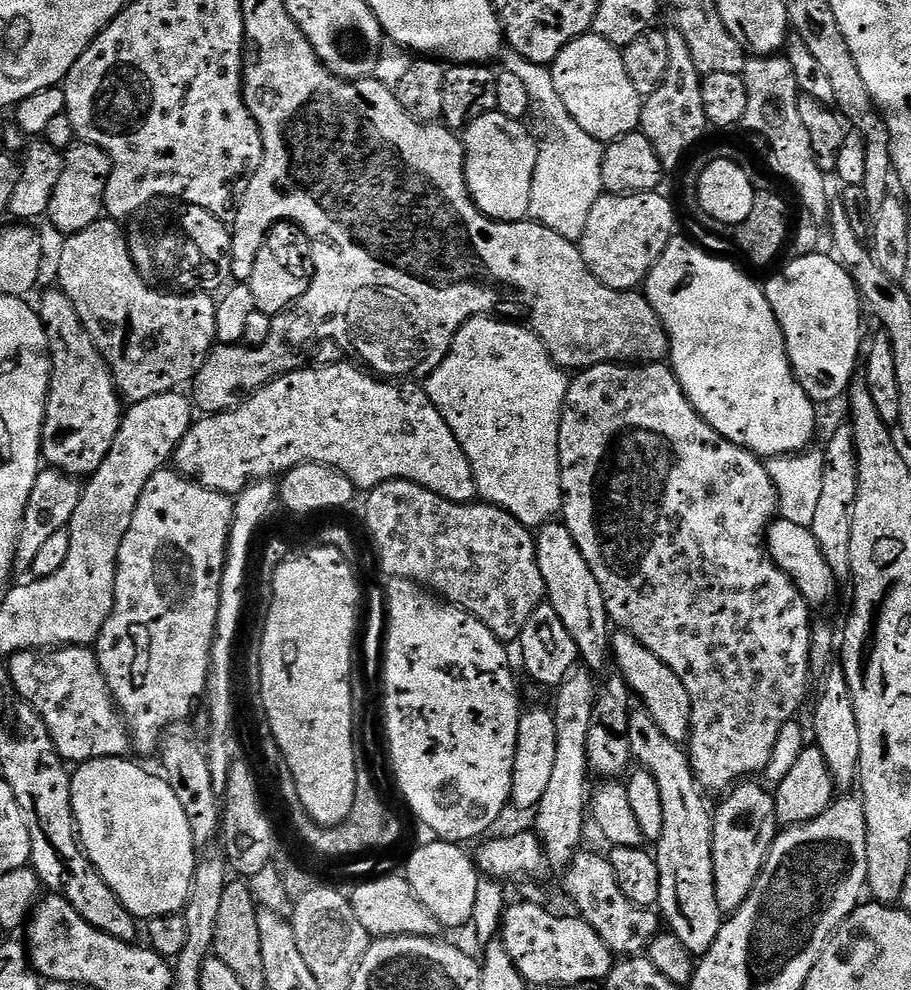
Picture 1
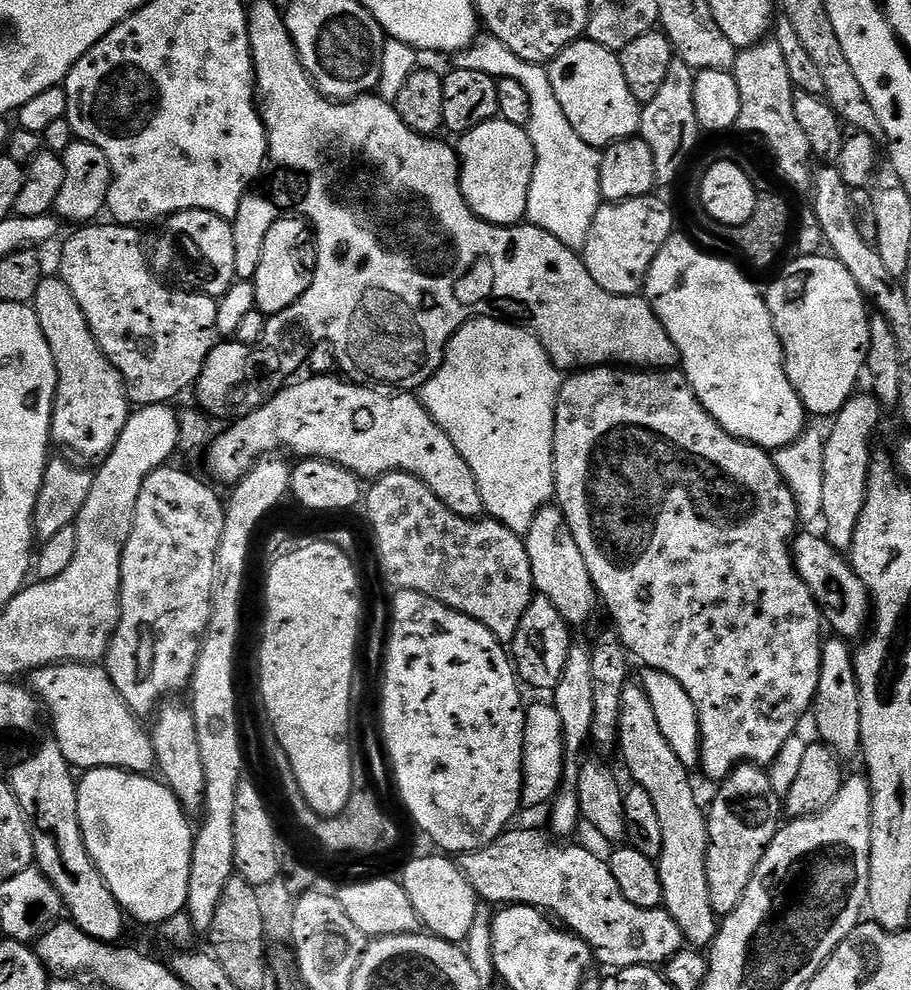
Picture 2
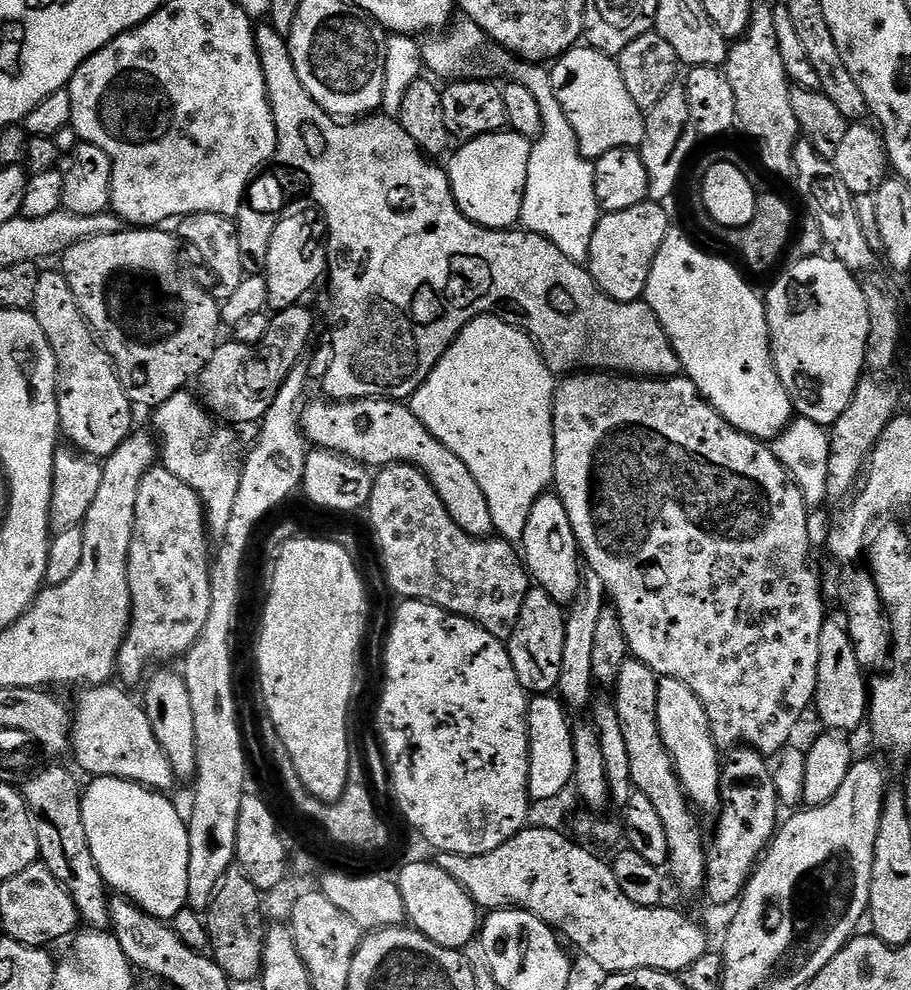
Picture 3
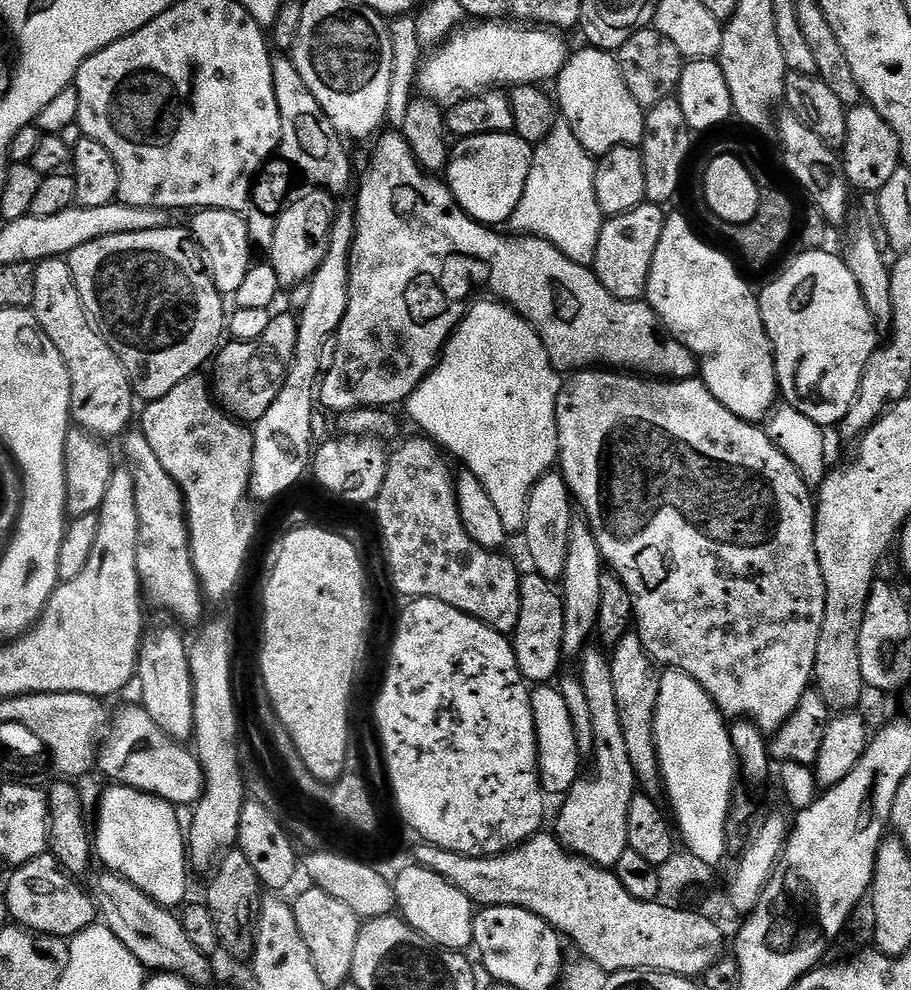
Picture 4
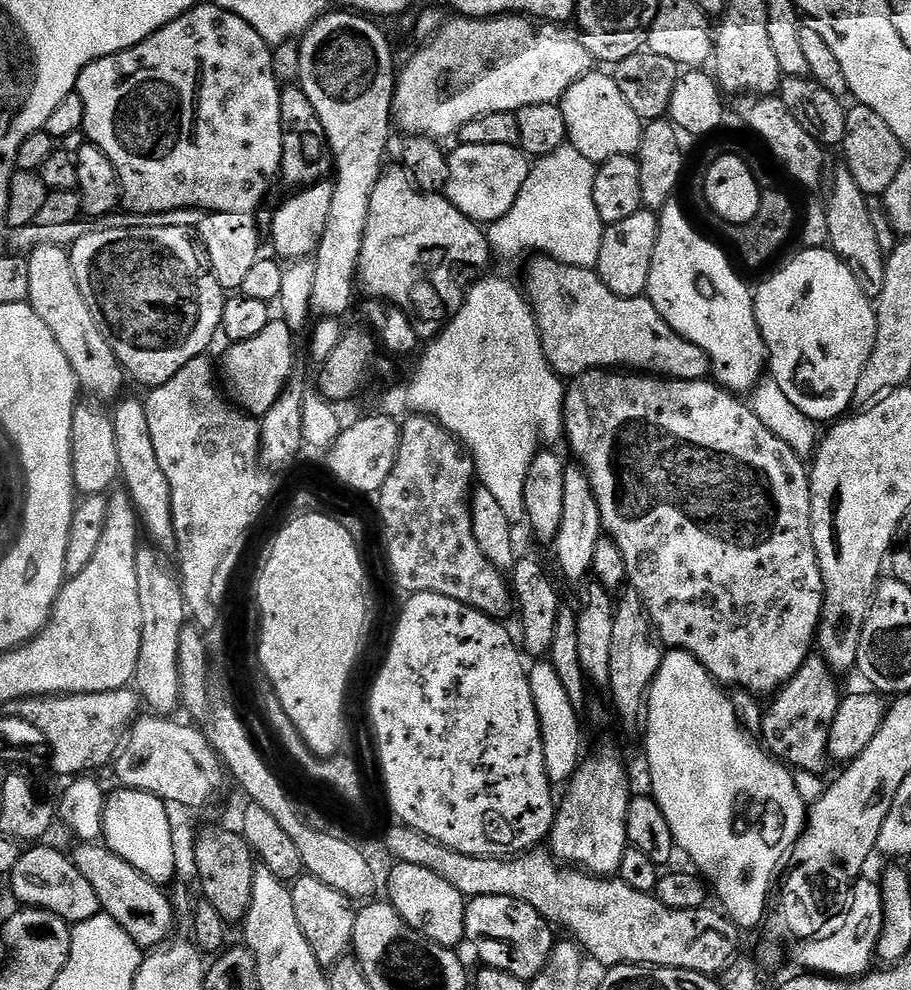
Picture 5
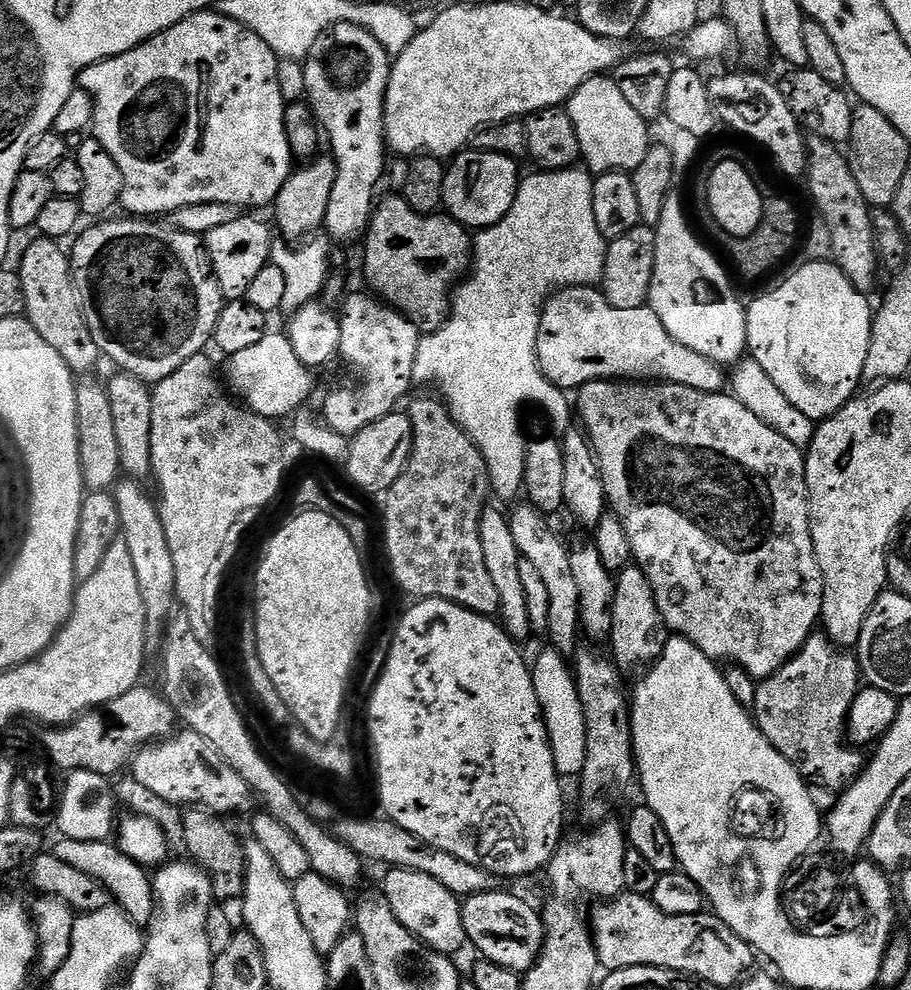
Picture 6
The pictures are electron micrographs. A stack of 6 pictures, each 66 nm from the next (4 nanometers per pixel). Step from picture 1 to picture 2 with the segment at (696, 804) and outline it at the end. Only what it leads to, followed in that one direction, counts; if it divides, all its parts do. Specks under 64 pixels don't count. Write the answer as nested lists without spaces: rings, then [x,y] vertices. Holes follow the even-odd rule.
[[[630,682],[622,690],[622,714],[620,715],[620,739],[618,752],[624,755],[624,764],[635,783],[643,786],[650,794],[654,806],[658,809],[658,823],[662,826],[662,850],[658,857],[658,867],[662,878],[665,912],[678,922],[680,932],[685,941],[697,949],[704,950],[716,936],[718,917],[714,906],[710,906],[710,882],[706,882],[706,854],[708,853],[708,818],[705,809],[700,809],[700,800],[696,797],[696,788],[692,785],[690,769],[680,761],[674,752],[674,746],[662,734],[662,726],[658,726],[658,718],[654,715],[654,702],[650,702],[650,694],[644,689],[643,683]]]

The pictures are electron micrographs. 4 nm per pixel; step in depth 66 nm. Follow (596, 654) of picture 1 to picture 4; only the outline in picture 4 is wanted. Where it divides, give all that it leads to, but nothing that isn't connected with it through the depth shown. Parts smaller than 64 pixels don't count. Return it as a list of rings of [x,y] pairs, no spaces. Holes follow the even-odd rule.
[[[559,471],[546,472],[532,487],[527,500],[526,522],[522,538],[526,540],[528,552],[535,566],[535,573],[551,580],[563,577],[566,562],[566,550],[569,549],[569,530],[574,519],[571,492]]]

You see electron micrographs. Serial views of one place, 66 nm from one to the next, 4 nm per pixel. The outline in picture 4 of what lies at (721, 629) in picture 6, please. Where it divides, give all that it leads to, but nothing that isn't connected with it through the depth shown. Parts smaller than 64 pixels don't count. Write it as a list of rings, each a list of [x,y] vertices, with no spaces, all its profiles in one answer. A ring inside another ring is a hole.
[[[577,370],[561,383],[560,393],[556,399],[556,429],[558,430],[558,446],[560,447],[558,471],[571,492],[571,499],[575,501],[578,508],[584,511],[581,512],[583,519],[587,520],[590,530],[598,542],[600,557],[604,559],[605,565],[615,572],[618,578],[622,578],[622,582],[630,594],[632,620],[634,625],[636,624],[634,632],[635,635],[640,637],[642,646],[646,646],[646,650],[652,655],[657,665],[667,666],[669,669],[679,670],[687,673],[688,676],[693,676],[706,690],[706,694],[710,694],[710,698],[716,704],[716,709],[723,712],[725,717],[752,720],[759,726],[761,732],[765,734],[776,733],[787,722],[788,716],[795,710],[796,704],[810,690],[810,685],[813,683],[816,670],[818,634],[822,630],[822,614],[826,610],[826,594],[828,593],[820,559],[816,553],[816,501],[814,492],[804,481],[802,474],[798,474],[794,462],[790,462],[790,458],[786,458],[786,454],[782,454],[782,450],[778,450],[778,446],[774,446],[774,442],[770,442],[767,431],[759,423],[738,418],[738,414],[730,414],[730,410],[726,410],[726,406],[722,406],[722,402],[718,402],[718,398],[714,398],[714,394],[710,394],[710,390],[704,384],[703,379],[700,378],[665,380],[663,378],[645,378],[640,374],[625,374],[620,370]]]

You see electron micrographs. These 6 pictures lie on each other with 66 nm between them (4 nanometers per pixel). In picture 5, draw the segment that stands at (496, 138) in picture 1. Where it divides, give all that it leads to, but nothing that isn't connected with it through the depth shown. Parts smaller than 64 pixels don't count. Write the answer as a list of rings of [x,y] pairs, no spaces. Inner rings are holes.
[[[460,144],[448,152],[448,187],[446,195],[457,210],[481,226],[494,223],[514,206],[528,177],[530,160],[516,144],[474,146]]]

